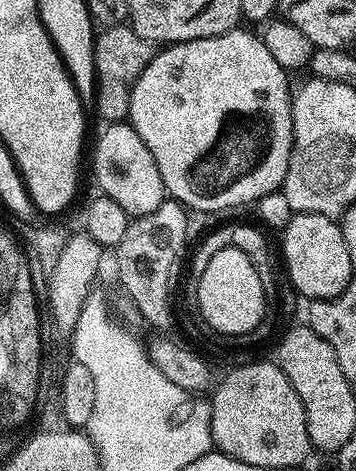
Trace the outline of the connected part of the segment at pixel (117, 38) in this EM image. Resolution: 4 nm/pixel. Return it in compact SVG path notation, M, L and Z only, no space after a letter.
M128 24L102 28L95 37L94 71L96 73L95 108L105 123L121 123L128 118L133 85L143 75L155 52L154 42L143 39Z

